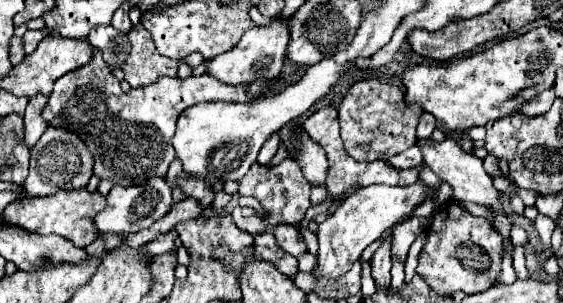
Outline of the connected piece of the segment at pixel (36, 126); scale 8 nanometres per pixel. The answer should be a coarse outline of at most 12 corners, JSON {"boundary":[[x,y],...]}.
{"boundary":[[34,96],[24,114],[24,144],[32,148],[48,128],[40,116],[46,96]]}

